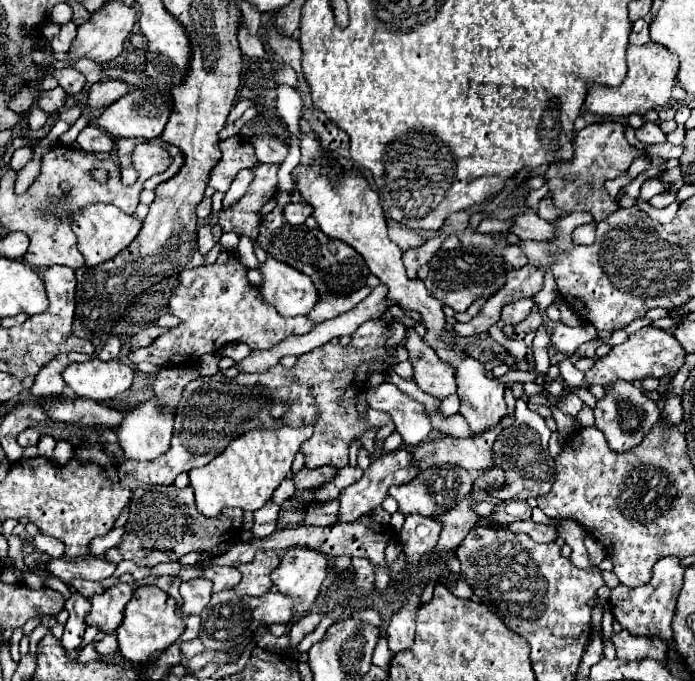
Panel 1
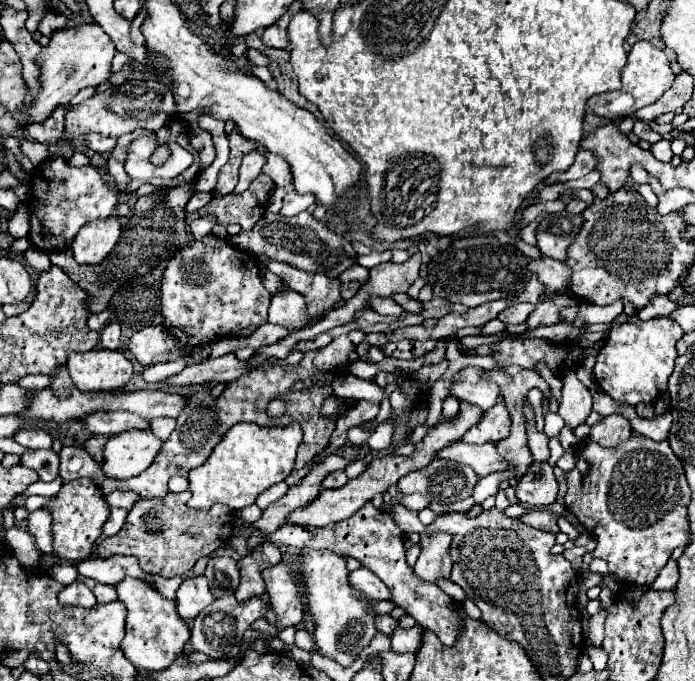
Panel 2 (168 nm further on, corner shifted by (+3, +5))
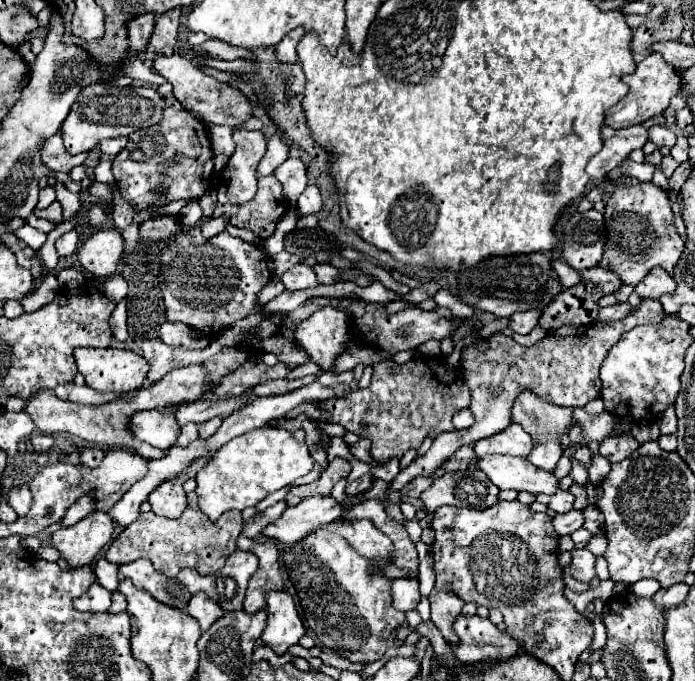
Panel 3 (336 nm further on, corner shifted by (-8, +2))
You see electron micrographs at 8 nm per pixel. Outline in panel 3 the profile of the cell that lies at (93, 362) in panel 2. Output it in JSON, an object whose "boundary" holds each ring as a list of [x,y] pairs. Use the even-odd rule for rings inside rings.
{"boundary":[[[76,348],[74,358],[78,372],[86,378],[86,384],[98,392],[130,392],[144,384],[148,374],[148,362],[124,348]]]}

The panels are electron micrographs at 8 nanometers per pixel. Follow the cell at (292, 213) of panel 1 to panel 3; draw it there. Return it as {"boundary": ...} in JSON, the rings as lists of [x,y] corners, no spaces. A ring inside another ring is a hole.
{"boundary":[[[310,184],[298,198],[298,212],[300,214],[314,214],[314,212],[320,212],[322,208],[322,196],[320,196],[320,190],[318,186]]]}

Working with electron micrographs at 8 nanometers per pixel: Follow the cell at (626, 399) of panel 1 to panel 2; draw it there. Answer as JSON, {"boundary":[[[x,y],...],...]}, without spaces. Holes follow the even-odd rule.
{"boundary":[[[621,415],[603,417],[595,427],[591,427],[591,441],[599,443],[601,447],[617,447],[631,437],[633,429],[631,423]]]}

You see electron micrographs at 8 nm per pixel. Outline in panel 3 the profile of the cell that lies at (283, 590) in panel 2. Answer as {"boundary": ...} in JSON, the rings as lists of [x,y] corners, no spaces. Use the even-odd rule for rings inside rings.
{"boundary":[[[286,590],[268,592],[266,602],[268,626],[262,634],[262,640],[276,654],[284,654],[292,644],[296,644],[306,634],[306,628],[300,620],[294,598]]]}

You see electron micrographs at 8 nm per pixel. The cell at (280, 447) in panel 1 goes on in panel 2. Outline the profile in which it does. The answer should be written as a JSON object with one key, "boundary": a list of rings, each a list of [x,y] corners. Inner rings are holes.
{"boundary":[[[253,423],[233,425],[209,455],[209,459],[189,471],[189,491],[193,493],[187,505],[191,509],[211,509],[215,503],[223,503],[233,511],[239,511],[247,505],[253,505],[257,495],[269,489],[271,485],[285,481],[285,477],[293,471],[297,447],[301,443],[301,427],[299,423],[291,423],[287,427],[259,427]]]}

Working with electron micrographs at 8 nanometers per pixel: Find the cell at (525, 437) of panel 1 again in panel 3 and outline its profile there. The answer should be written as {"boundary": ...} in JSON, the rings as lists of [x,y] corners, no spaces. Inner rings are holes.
{"boundary":[[[558,488],[558,492],[556,492],[556,494],[550,494],[550,496],[546,496],[546,494],[536,494],[536,502],[546,504],[546,506],[548,506],[550,510],[554,510],[554,512],[568,512],[568,510],[572,510],[574,496],[572,496],[568,490]]]}

